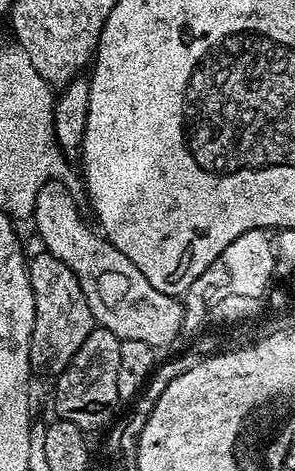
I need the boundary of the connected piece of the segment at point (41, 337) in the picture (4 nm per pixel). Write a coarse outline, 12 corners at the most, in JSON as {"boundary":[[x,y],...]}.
{"boundary":[[28,258],[30,360],[59,376],[94,328],[78,276]]}

